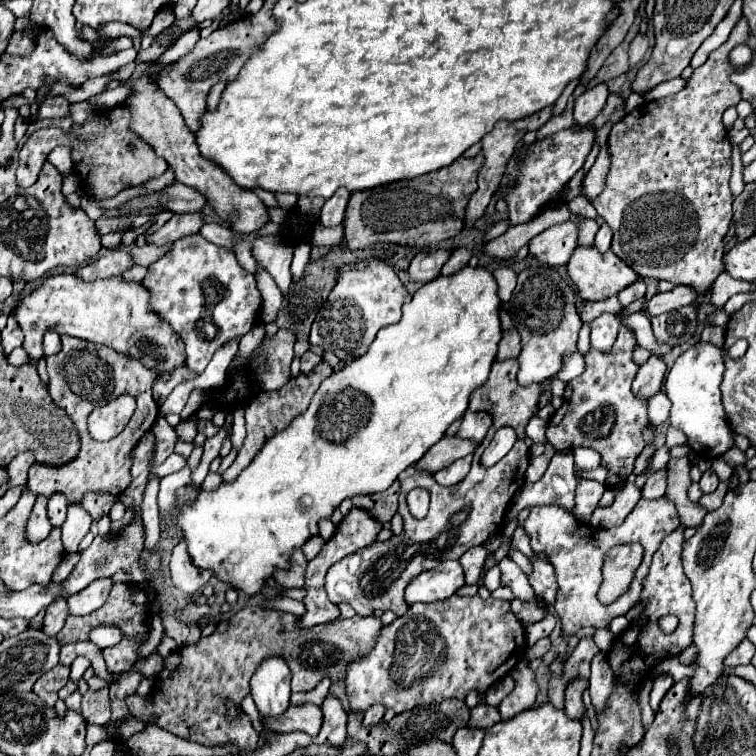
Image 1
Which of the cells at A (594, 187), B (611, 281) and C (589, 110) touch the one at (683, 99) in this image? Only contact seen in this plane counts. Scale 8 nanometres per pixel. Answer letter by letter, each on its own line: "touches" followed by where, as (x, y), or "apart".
A: touches (607, 174)
B: touches (625, 263)
C: apart

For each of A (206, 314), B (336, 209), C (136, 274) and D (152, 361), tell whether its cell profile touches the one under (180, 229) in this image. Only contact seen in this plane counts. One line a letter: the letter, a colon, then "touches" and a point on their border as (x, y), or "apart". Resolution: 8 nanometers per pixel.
A: touches (185, 236)
B: apart
C: apart
D: apart

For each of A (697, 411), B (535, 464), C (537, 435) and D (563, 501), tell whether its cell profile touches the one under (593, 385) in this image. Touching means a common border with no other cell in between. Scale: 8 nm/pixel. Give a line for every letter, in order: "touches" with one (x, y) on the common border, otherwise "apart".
A: touches (641, 433)
B: touches (552, 445)
C: touches (546, 430)
D: touches (564, 450)

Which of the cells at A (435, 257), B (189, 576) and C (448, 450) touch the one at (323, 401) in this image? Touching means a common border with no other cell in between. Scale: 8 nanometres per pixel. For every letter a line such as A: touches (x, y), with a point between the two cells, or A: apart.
A: touches (429, 280)
B: touches (191, 558)
C: touches (429, 448)

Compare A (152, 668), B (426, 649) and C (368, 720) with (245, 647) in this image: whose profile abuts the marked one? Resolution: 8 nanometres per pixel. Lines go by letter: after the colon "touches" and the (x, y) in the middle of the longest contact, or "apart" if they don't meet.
A: touches (161, 670)
B: touches (364, 655)
C: apart

